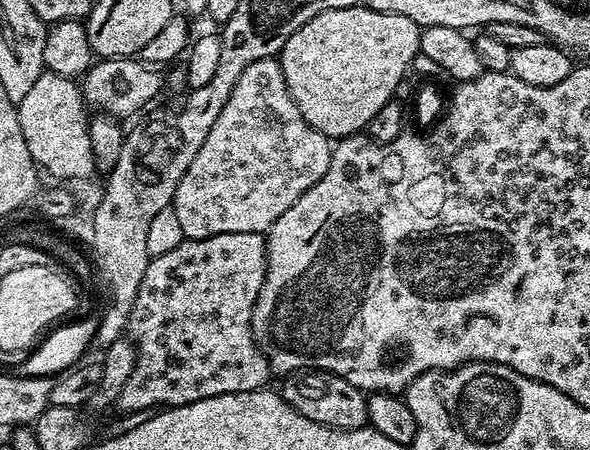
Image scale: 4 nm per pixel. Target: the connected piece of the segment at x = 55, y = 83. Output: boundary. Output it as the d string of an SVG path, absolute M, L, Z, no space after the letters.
M48 70L41 72L29 93L18 104L17 117L27 150L31 151L38 167L57 178L94 175L96 164L91 153L89 114L82 89L74 79Z

